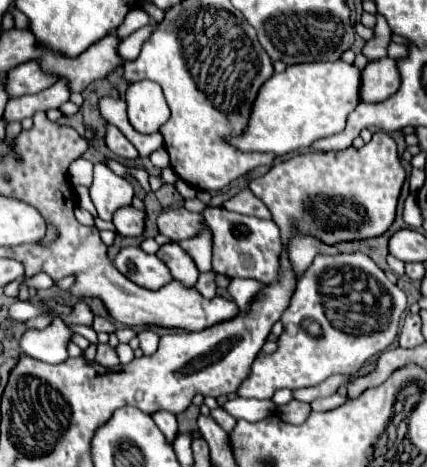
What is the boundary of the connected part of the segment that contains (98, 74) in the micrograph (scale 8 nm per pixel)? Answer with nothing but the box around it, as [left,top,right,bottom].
[41,35,125,93]

